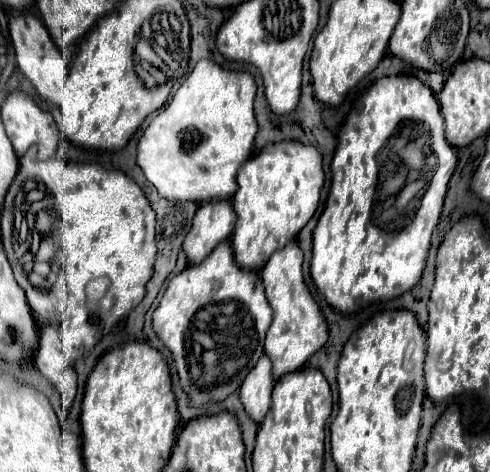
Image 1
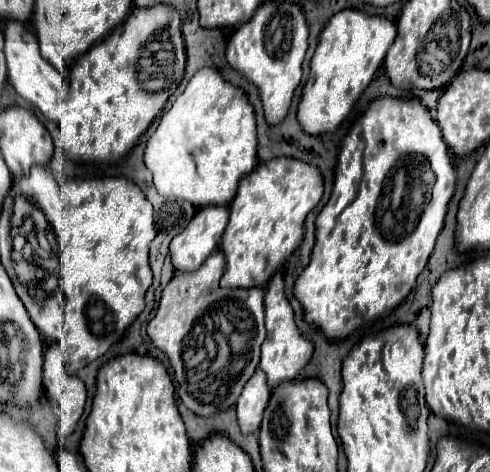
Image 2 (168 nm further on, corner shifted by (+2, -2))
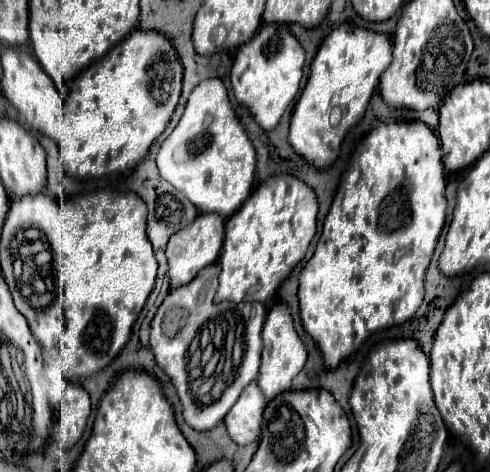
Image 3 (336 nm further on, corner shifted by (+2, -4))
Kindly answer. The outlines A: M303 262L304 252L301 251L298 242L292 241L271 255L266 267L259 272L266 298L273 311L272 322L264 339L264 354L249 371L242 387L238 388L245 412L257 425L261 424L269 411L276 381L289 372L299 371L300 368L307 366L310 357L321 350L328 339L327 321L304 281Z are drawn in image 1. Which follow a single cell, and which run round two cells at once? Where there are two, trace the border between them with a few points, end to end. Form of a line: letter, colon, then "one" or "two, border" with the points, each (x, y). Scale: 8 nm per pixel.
A: two, border (264, 352), (270, 361), (271, 375), (275, 381)

